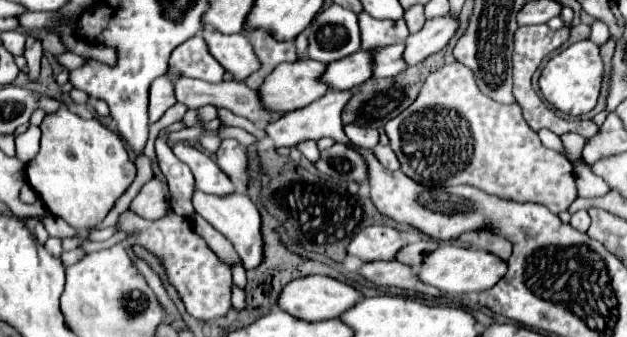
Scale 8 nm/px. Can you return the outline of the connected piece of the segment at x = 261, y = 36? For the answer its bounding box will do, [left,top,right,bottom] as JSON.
[241,28,297,90]

